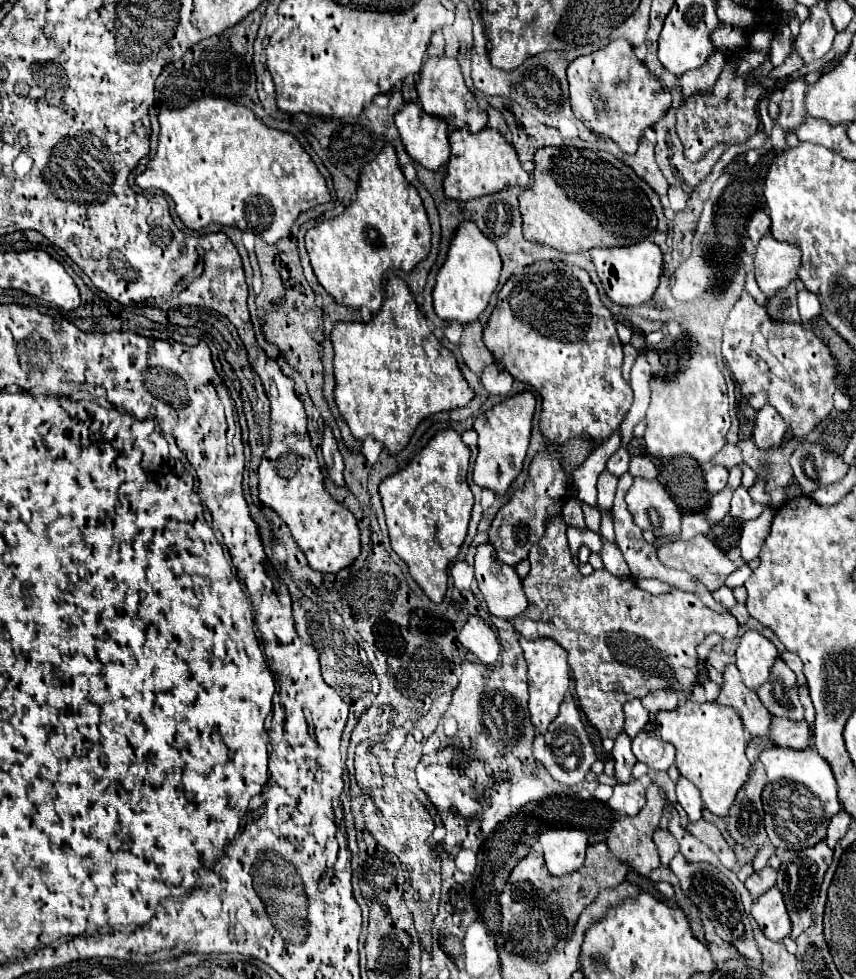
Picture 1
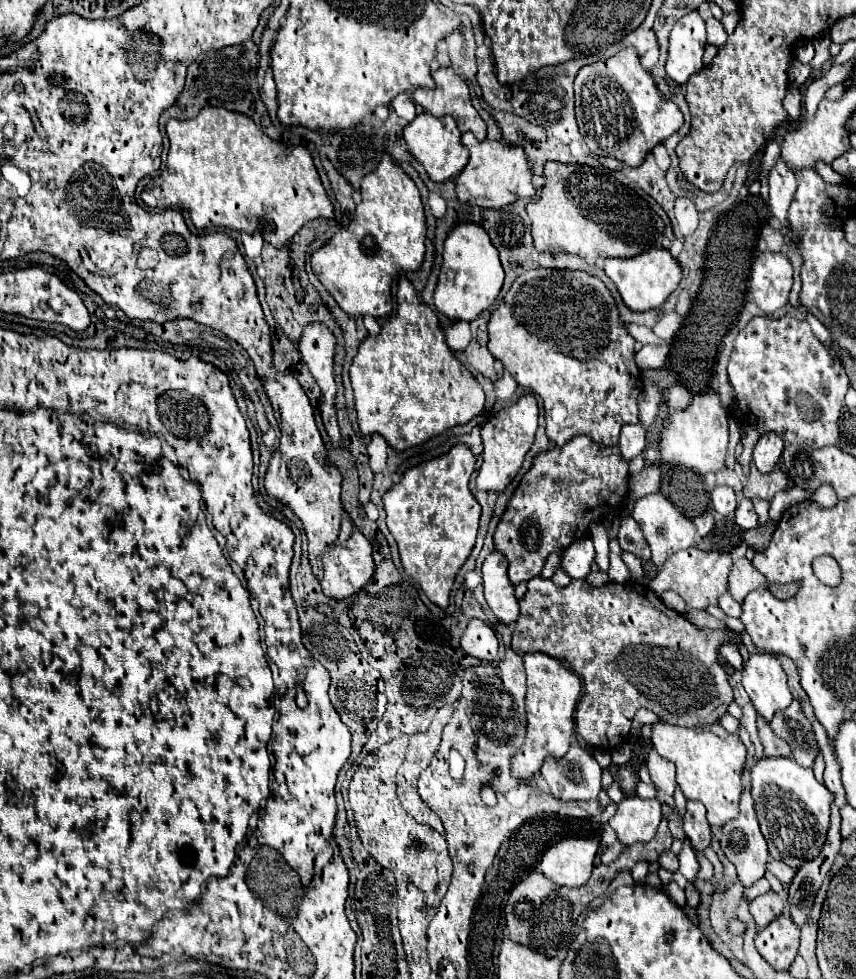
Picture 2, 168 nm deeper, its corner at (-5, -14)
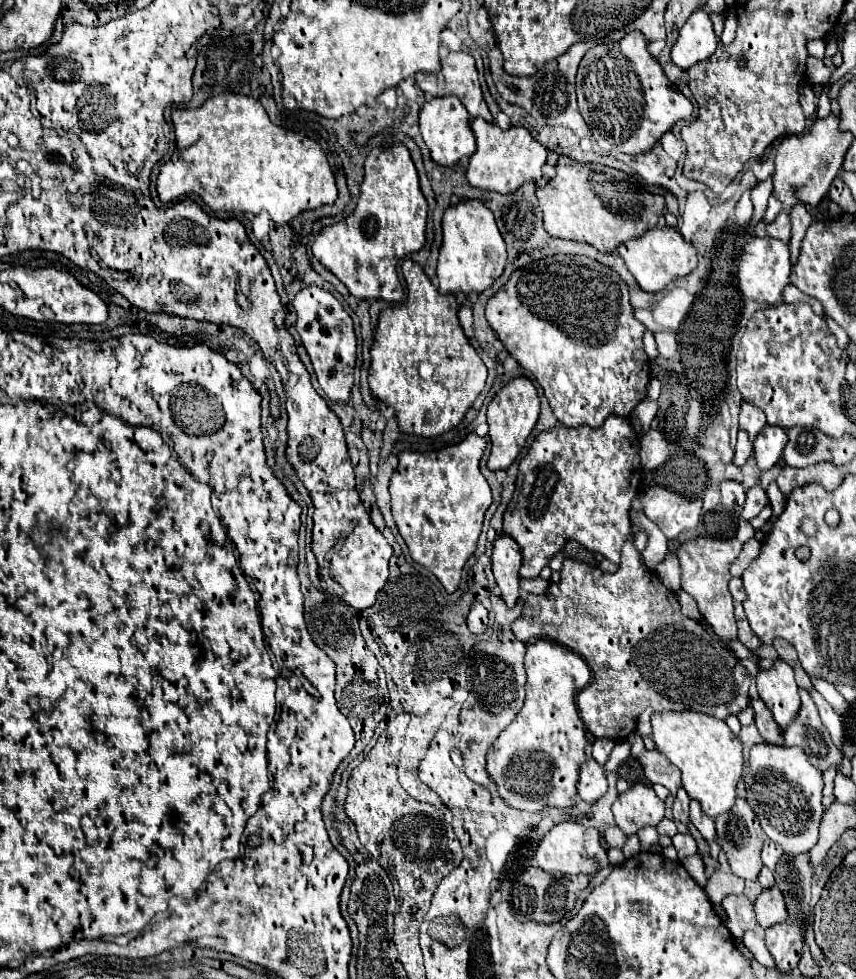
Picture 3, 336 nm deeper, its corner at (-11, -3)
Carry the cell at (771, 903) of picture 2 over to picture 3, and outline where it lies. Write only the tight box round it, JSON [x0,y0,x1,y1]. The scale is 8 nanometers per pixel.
[755,885,787,927]

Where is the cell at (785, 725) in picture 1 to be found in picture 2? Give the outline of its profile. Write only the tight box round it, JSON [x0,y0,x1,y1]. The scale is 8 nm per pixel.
[757,716,789,756]

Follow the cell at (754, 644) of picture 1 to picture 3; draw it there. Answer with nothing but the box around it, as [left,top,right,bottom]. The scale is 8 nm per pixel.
[755,657,801,729]

